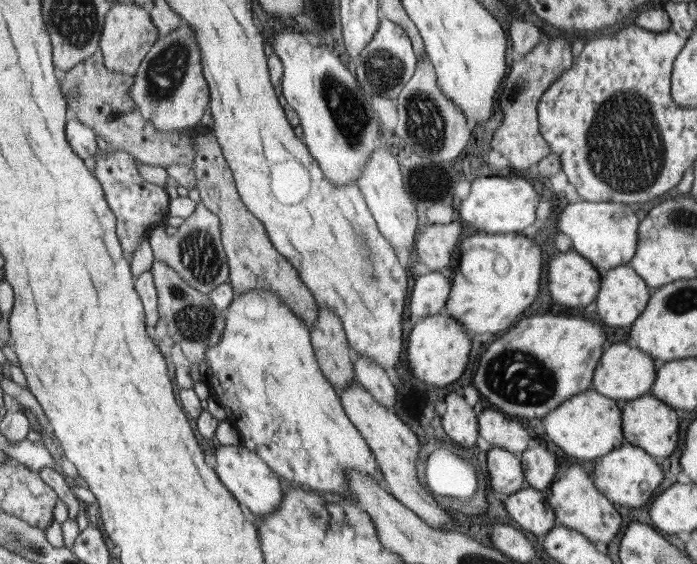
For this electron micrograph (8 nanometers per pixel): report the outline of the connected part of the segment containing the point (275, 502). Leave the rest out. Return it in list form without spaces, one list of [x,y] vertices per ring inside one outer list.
[[[240,444],[238,446],[220,445],[214,456],[216,456],[216,474],[219,475],[224,487],[227,487],[235,498],[240,500],[240,505],[244,504],[254,516],[260,517],[280,508],[283,491],[279,476],[266,465],[259,454]]]

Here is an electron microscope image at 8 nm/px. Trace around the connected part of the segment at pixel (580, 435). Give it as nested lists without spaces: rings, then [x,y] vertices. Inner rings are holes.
[[[588,389],[584,394],[578,394],[576,398],[570,398],[572,402],[564,402],[560,410],[552,410],[548,418],[544,418],[546,436],[558,450],[564,450],[566,456],[576,456],[580,460],[594,460],[603,457],[611,450],[618,449],[625,440],[623,435],[623,422],[620,422],[620,410],[616,406],[616,400],[608,398],[599,392]]]

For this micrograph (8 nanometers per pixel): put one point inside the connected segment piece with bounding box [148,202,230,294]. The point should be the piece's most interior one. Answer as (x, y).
(194, 251)

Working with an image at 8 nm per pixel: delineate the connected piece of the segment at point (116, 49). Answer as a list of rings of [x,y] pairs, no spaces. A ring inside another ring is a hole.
[[[112,1],[103,35],[99,39],[98,52],[102,53],[108,71],[135,76],[144,58],[151,53],[152,45],[160,39],[159,34],[160,30],[152,23],[148,7],[138,7],[130,1]]]

